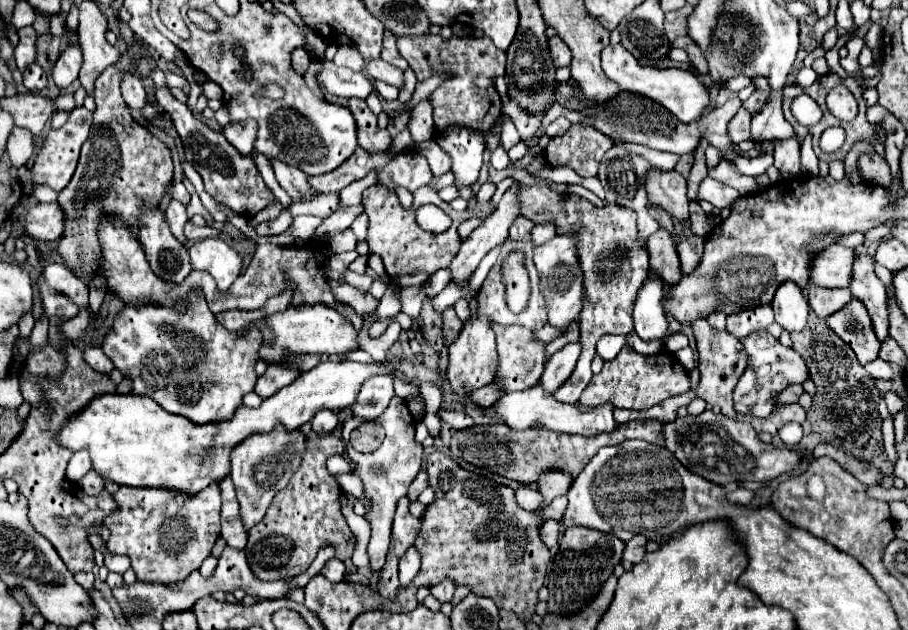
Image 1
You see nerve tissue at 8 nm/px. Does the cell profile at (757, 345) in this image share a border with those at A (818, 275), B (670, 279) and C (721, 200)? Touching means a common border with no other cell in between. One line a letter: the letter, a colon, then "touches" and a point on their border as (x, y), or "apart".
A: apart
B: apart
C: apart

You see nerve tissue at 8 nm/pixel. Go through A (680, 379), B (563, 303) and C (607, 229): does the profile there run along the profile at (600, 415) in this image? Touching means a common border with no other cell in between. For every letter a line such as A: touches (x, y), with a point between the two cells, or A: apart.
A: touches (604, 403)
B: apart
C: touches (562, 401)

